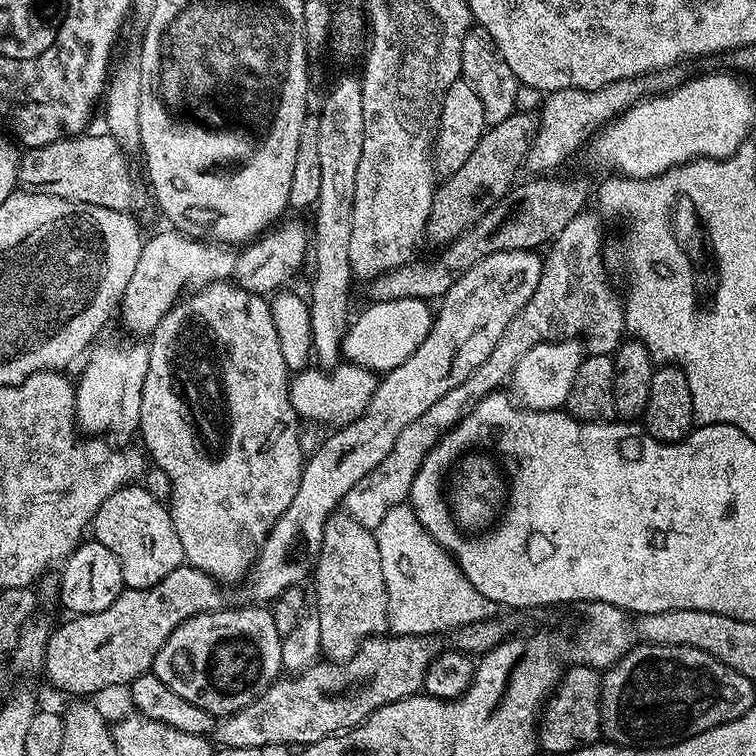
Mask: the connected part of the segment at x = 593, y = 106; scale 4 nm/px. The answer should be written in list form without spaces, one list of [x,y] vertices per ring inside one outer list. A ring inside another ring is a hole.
[[[665,70],[649,74],[643,79],[619,80],[593,92],[571,88],[547,93],[538,109],[538,123],[532,137],[532,145],[528,147],[527,167],[532,167],[536,171],[533,173],[536,174],[544,174],[547,173],[544,172],[547,168],[558,167],[567,156],[574,155],[584,143],[585,147],[601,128],[611,124],[617,116],[627,112],[637,103],[645,95],[644,84],[652,94],[661,90],[671,90],[681,83],[682,76],[678,73],[676,70]]]

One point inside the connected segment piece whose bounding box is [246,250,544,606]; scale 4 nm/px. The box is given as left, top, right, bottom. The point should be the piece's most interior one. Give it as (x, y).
(474, 313)

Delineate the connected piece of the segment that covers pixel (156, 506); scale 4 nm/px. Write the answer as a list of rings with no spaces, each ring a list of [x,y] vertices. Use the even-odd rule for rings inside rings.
[[[143,486],[119,488],[110,494],[92,519],[90,532],[95,540],[106,546],[106,550],[110,550],[110,554],[114,554],[114,558],[118,558],[125,589],[154,586],[185,563],[171,511],[165,501],[154,498]]]

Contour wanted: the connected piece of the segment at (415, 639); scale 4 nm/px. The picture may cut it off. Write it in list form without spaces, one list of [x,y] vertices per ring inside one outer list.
[[[378,635],[364,641],[351,660],[317,662],[302,673],[275,680],[250,706],[215,725],[215,743],[226,748],[303,746],[357,728],[374,710],[423,689],[426,670],[442,651],[438,641],[436,636]]]

